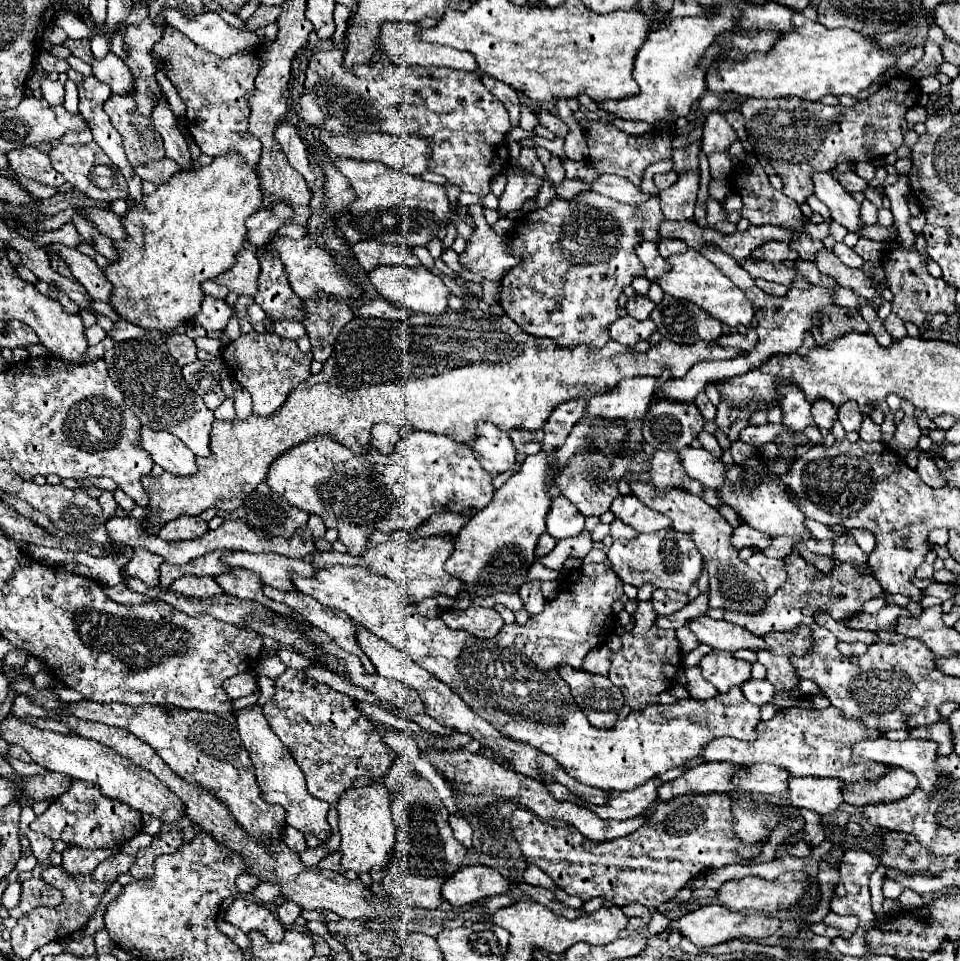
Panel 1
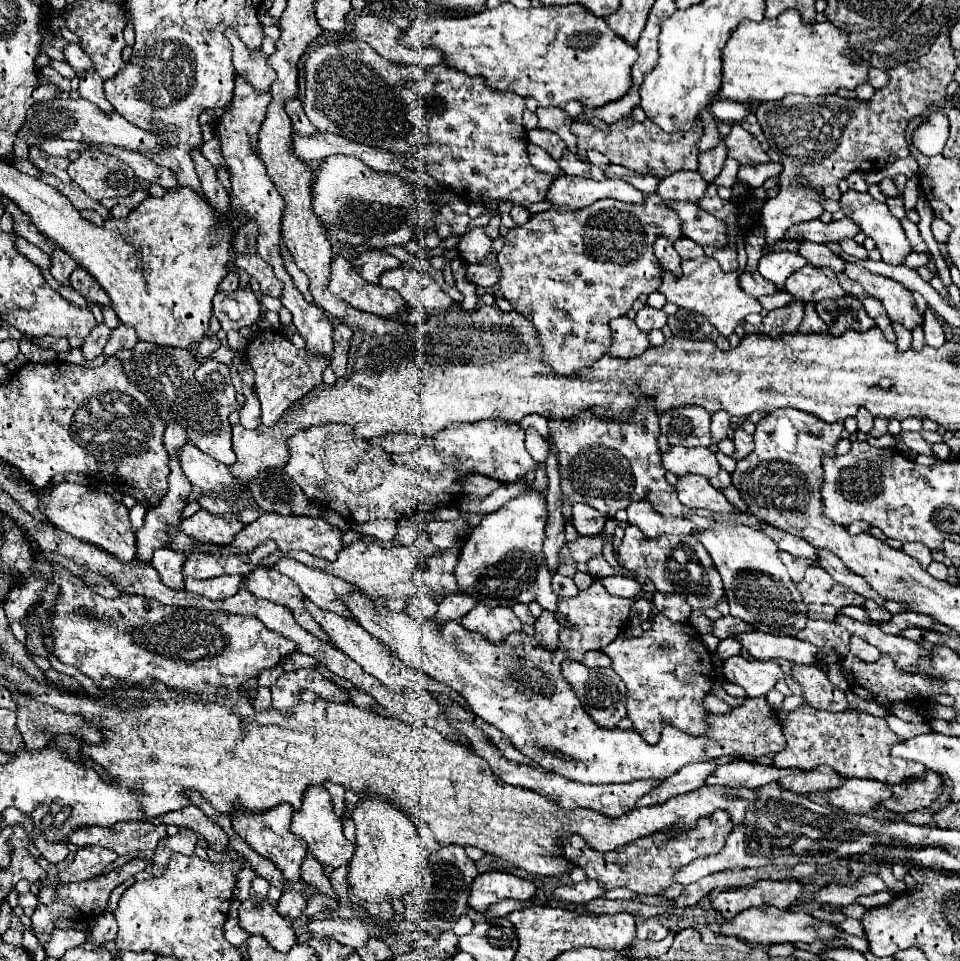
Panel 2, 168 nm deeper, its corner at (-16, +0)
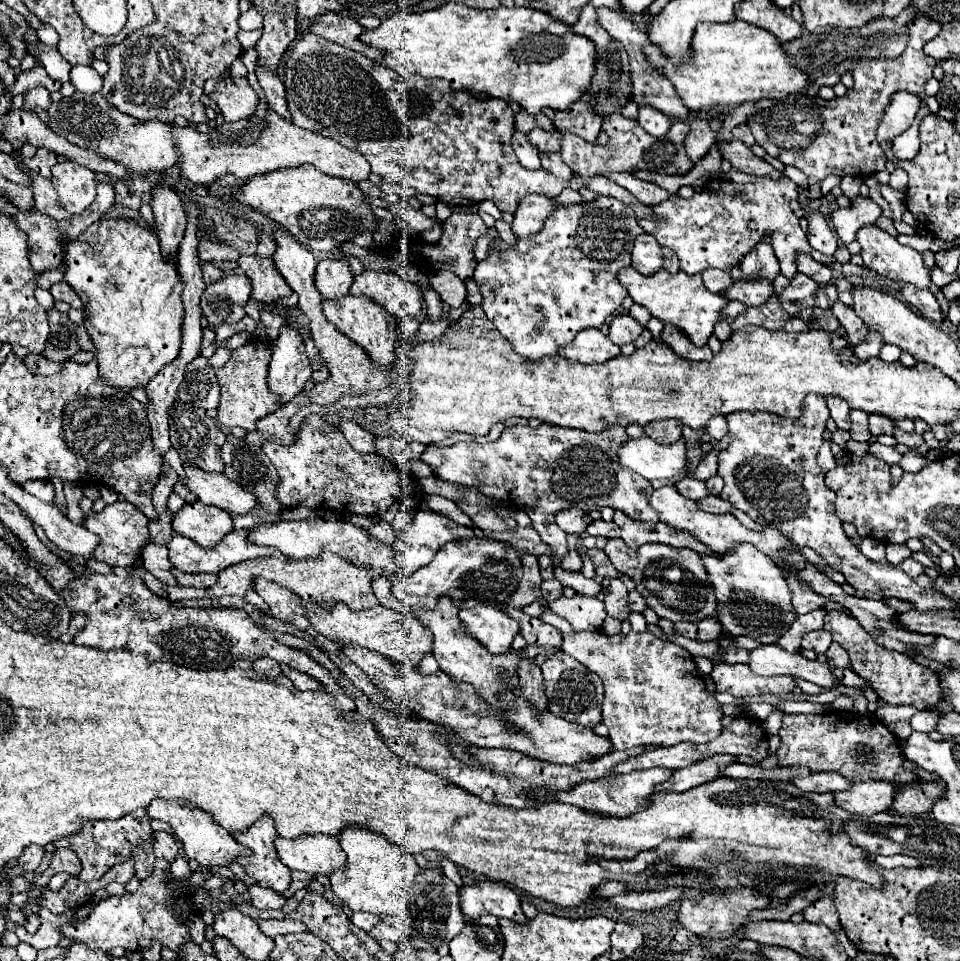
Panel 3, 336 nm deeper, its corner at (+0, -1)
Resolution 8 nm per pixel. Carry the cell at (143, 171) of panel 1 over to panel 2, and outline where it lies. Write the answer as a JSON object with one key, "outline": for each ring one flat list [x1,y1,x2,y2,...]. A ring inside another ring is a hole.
{"outline":[[96,145,94,149,102,149,106,155,112,155,120,161,124,161,138,179,144,179,148,183,158,183,162,185,164,189,176,189,176,177,172,171,164,169,164,167,158,167,154,161,150,161,146,155,142,153,134,153,134,151,126,151,126,149,120,149,120,147,100,147]]}

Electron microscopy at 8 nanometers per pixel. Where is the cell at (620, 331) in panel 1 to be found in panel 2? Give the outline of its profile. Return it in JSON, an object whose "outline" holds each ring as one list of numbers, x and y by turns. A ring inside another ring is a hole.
{"outline":[[628,317,612,319,612,347,608,347,606,355,610,357,636,357,648,349,648,333,640,331,636,323]]}

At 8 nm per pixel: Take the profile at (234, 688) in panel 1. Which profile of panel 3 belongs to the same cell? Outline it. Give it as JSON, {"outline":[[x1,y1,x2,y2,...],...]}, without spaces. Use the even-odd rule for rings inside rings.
{"outline":[[268,658,256,660,256,662,252,664,252,668,254,668,254,672,266,674,266,676,270,676,270,678,274,678,274,676,280,674,280,664,276,664,274,660,268,660]]}

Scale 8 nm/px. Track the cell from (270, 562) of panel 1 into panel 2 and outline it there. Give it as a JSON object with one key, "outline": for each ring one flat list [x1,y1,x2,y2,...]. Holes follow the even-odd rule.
{"outline":[[280,559,274,565,274,569,290,577,302,589,306,599,310,599,316,607,324,611,334,611,336,615,342,615,342,617,352,617,346,605,342,603,342,597,346,597,348,593,354,593,356,587,324,571,304,567,294,559]]}

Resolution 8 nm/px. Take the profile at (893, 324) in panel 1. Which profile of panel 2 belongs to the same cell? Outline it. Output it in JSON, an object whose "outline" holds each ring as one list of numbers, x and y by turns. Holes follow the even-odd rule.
{"outline":[[896,323,894,325,894,335,896,335,896,341,894,341,896,349,898,351,908,351,910,343,912,343,912,331,908,331,908,329,900,327,900,323]]}

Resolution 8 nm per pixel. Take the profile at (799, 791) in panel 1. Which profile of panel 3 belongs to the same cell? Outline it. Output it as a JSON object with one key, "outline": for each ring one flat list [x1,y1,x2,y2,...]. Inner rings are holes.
{"outline":[[858,782,850,790,834,792,836,806,858,816,872,816,876,812,886,812,894,800,894,784,888,782]]}

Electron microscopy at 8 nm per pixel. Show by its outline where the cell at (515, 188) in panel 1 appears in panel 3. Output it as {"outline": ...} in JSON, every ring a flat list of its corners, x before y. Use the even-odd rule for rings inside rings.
{"outline":[[514,132,512,148,514,148,514,152,516,152,516,156,524,168,528,168,528,170,540,168,540,156,538,156,536,148,532,148,532,144,528,144,528,140,522,132]]}

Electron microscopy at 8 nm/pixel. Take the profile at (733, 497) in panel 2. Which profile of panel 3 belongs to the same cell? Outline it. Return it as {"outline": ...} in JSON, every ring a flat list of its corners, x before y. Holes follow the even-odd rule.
{"outline":[[682,478,682,480,676,482,676,488,692,500,704,500,704,498,710,496,710,490,706,488,706,482,696,480,696,478]]}

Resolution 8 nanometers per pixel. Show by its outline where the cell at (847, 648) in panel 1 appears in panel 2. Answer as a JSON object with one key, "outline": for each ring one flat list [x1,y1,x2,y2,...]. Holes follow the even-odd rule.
{"outline":[[852,637,850,639,850,653,856,655,858,659,866,661,866,663,874,663,878,657,880,657,880,651,872,645,868,645,866,641,858,639,858,637]]}

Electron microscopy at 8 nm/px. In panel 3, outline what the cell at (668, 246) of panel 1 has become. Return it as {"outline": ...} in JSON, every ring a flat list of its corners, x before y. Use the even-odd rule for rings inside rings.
{"outline":[[662,248,662,254,664,254,664,268,672,274,676,274,680,270,680,260,676,256,676,252,672,252,670,248]]}

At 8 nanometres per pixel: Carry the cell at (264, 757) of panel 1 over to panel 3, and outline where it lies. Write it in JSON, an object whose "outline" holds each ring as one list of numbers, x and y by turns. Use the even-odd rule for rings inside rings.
{"outline":[[304,834,294,840,278,836,274,840,280,860,290,870,308,874,330,874,344,866,344,850,334,836]]}

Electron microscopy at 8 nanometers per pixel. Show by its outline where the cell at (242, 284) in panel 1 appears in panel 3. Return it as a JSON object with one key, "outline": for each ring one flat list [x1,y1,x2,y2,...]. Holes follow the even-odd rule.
{"outline":[[240,256,238,266,252,282,252,298,258,302,274,302,280,296,290,296,292,290,288,288,286,280,274,268,270,258,260,256]]}

